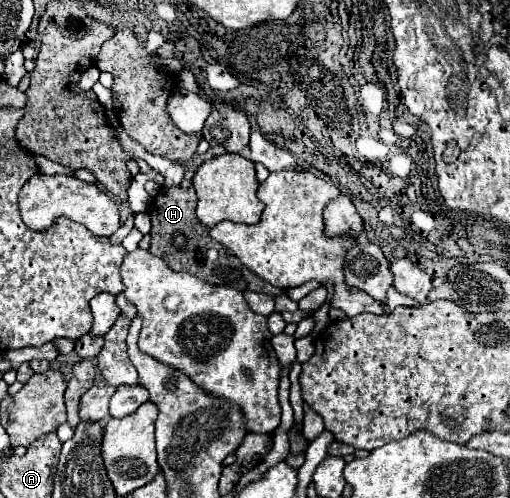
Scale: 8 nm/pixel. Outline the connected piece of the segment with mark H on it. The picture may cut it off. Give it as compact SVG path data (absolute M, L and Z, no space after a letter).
M193 185L189 189L161 187L149 205L149 217L153 225L151 227L153 241L149 251L155 257L161 257L173 271L185 271L197 275L211 285L227 285L237 291L257 291L273 297L281 295L283 293L281 289L259 279L229 249L225 249L219 241L209 237L209 229L203 227L199 219L195 219L195 207L197 207L197 195Z

